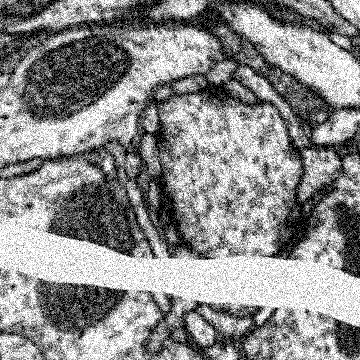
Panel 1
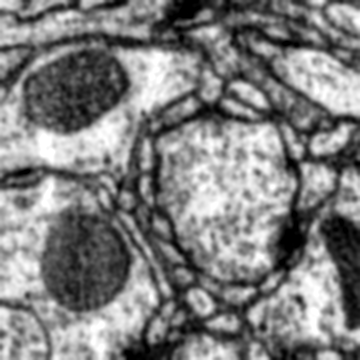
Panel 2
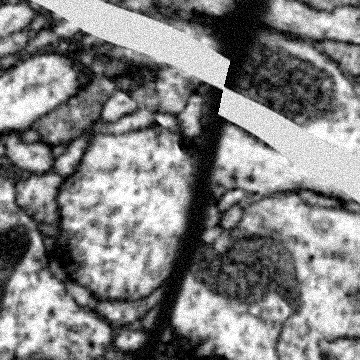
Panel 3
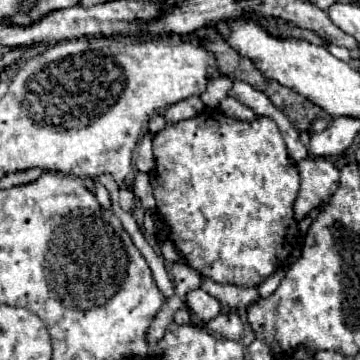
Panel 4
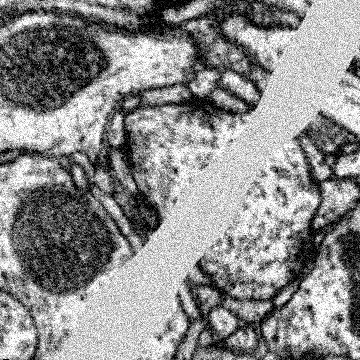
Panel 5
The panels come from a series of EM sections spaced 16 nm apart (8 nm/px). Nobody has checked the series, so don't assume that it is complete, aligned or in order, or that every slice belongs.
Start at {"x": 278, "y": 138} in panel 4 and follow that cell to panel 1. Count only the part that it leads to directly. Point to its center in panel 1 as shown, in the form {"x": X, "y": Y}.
{"x": 228, "y": 173}

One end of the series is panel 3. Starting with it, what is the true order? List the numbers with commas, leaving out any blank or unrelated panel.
3, 2, 5, 4, 1

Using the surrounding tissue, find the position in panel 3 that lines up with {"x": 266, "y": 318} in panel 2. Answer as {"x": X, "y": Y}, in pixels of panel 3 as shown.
{"x": 86, "y": 335}

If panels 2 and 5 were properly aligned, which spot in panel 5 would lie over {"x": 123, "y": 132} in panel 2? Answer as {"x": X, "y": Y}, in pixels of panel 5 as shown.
{"x": 96, "y": 109}

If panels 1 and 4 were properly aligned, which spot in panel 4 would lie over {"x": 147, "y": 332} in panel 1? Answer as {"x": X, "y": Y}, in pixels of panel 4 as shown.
{"x": 149, "y": 320}

